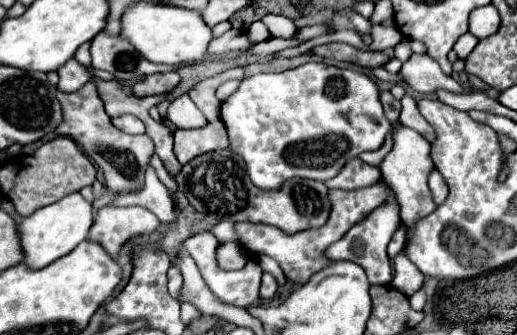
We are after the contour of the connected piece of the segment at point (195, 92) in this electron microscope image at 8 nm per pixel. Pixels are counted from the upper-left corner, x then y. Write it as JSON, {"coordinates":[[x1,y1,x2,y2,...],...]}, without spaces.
{"coordinates":[[234,67,234,69,228,69,224,73,214,75,214,77,208,77,208,79,200,81,198,85,194,85,190,89,190,93,188,93,190,99,196,103,198,109,206,109,206,119,210,123,214,123,214,121,220,119,220,115,218,115,220,101,214,95,216,87,222,85,224,81,228,81,228,79,244,79,244,73,246,73,246,67]]}

